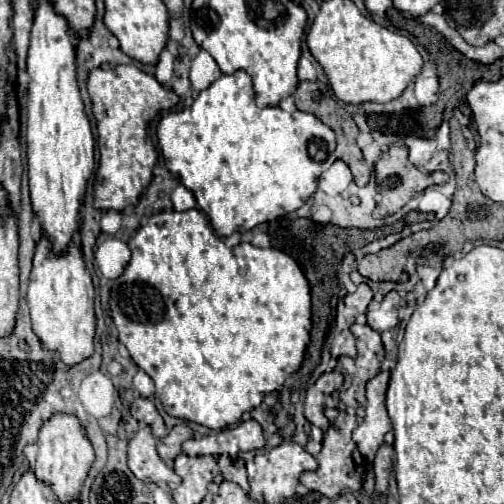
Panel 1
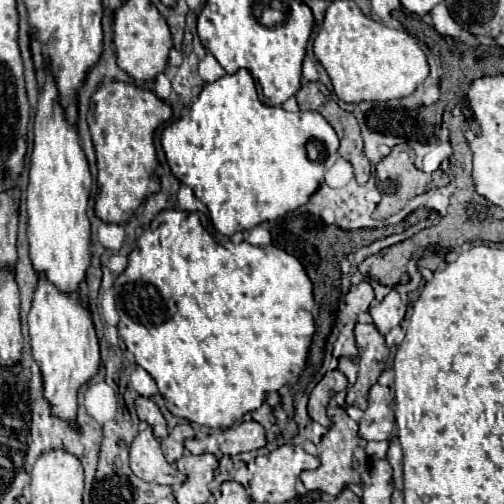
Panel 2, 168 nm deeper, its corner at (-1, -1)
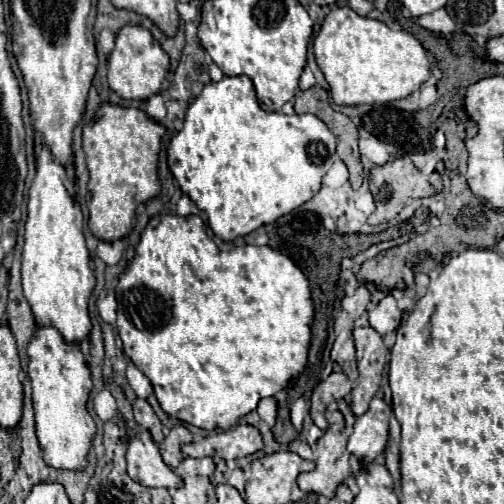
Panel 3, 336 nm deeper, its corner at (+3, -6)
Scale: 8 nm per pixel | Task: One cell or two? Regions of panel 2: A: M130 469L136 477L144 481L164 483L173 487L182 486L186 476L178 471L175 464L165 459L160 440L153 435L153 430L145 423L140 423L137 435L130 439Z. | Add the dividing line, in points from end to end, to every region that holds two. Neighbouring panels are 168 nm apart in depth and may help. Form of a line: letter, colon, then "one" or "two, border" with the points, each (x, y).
A: one

